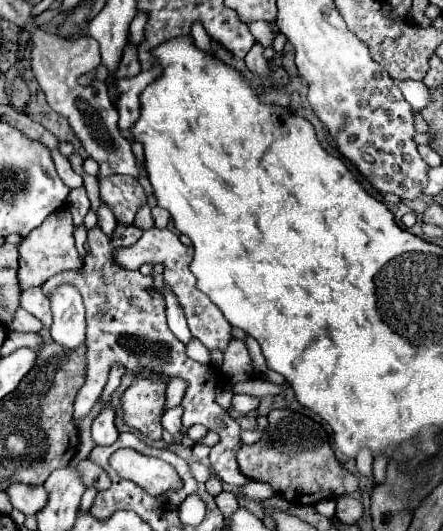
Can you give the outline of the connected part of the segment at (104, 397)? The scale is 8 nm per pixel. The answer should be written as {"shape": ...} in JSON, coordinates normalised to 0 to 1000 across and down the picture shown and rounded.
{"shape":[[[260,691],[260,699],[251,699],[246,721],[237,725],[237,733],[233,733],[233,740],[223,748],[228,774],[210,789],[210,800],[205,800],[205,819],[210,819],[214,838],[251,838],[269,823],[269,812],[260,804],[260,770],[251,763],[251,744],[255,744],[260,729],[269,725],[278,702],[282,699],[269,699],[269,691]]]}

